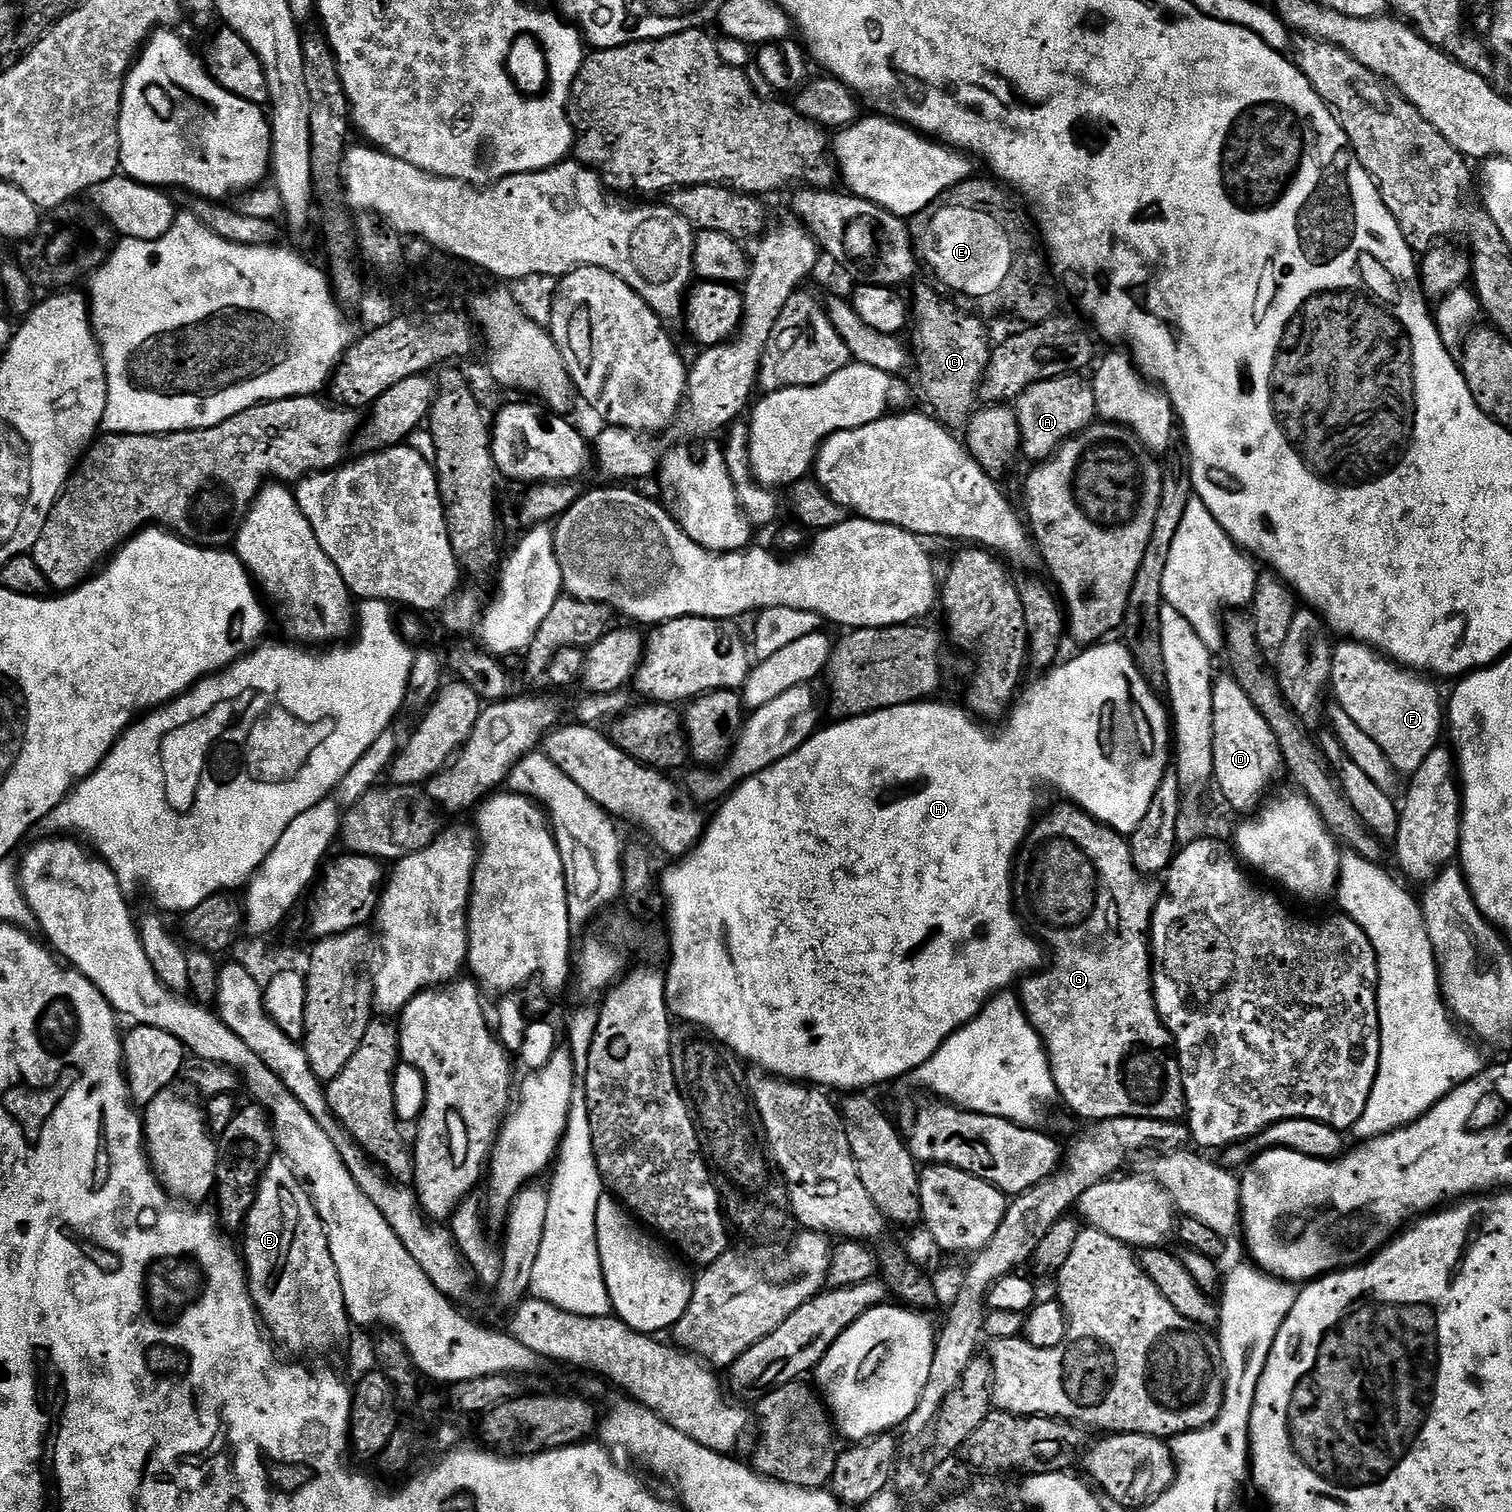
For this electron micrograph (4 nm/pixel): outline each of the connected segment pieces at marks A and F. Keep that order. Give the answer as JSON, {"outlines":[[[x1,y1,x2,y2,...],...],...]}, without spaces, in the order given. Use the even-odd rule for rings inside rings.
{"outlines":[[[1073,374,1034,382,1014,401,1020,426,1020,451,1032,462,1053,456,1071,436,1089,428,1097,419,1094,390,1083,375]],[[1345,639,1333,647,1330,692,1336,695,1335,703,1378,742,1397,773,1416,772,1426,754,1441,743,1442,696,1440,700,1440,692,1431,682,1427,675,1389,660,1359,640]]]}

